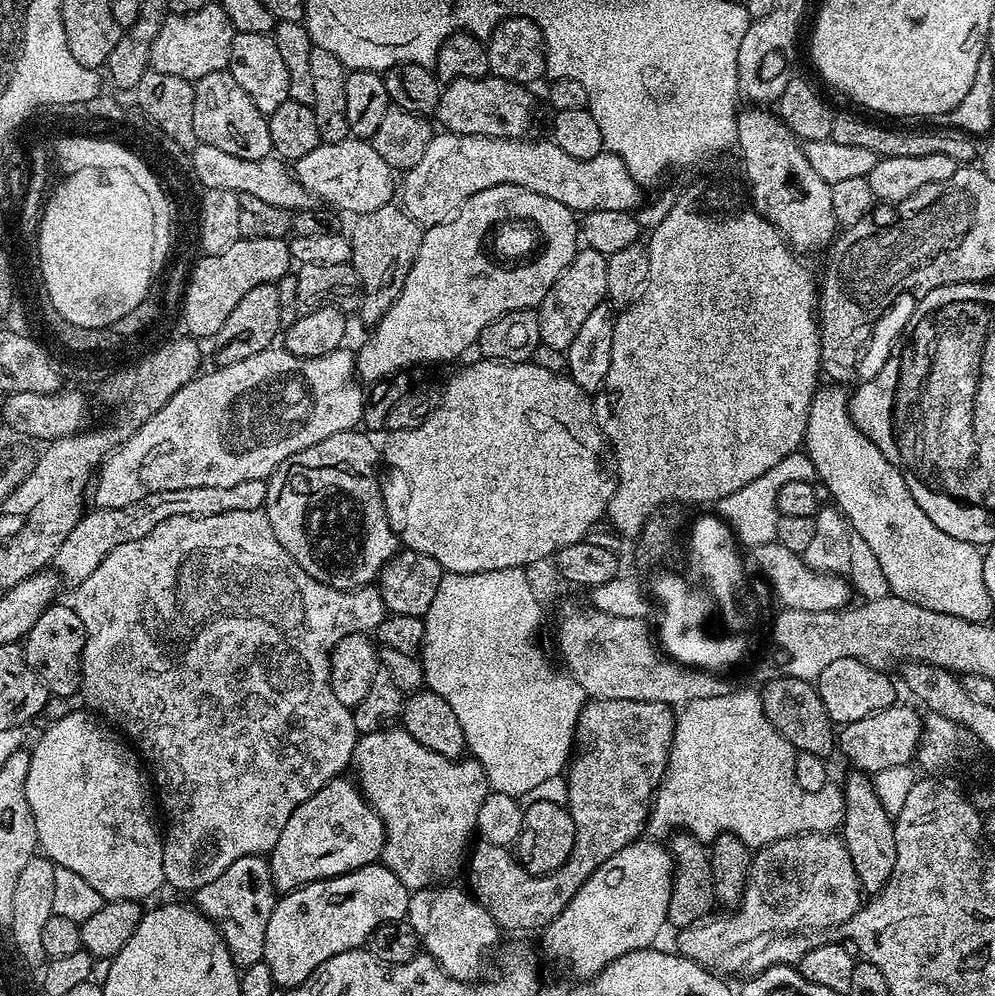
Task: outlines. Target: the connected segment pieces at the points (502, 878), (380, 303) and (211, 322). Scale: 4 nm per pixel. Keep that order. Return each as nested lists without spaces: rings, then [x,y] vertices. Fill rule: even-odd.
[[[589,699],[580,711],[580,717],[576,722],[575,743],[578,745],[578,751],[571,757],[570,763],[566,768],[566,777],[568,776],[568,800],[566,799],[566,807],[570,818],[574,818],[574,826],[576,833],[574,834],[574,850],[570,850],[570,858],[566,858],[566,862],[558,869],[557,872],[548,872],[545,876],[535,876],[530,874],[520,865],[519,860],[508,848],[503,848],[497,844],[491,844],[485,840],[479,843],[467,853],[466,856],[466,876],[468,872],[467,891],[473,900],[477,900],[481,906],[490,914],[490,918],[494,918],[501,930],[508,928],[512,932],[528,932],[531,928],[543,930],[547,928],[550,922],[554,922],[554,918],[558,918],[558,914],[562,914],[562,910],[566,910],[566,906],[574,898],[574,894],[578,894],[578,890],[582,890],[582,882],[586,882],[586,878],[590,878],[590,874],[594,874],[594,870],[598,870],[602,866],[602,862],[606,862],[606,858],[610,858],[614,854],[618,854],[618,850],[622,850],[627,844],[632,844],[635,840],[641,839],[642,833],[645,831],[648,814],[652,797],[656,794],[656,789],[660,786],[660,781],[664,779],[664,772],[668,769],[668,749],[672,746],[674,738],[674,730],[676,729],[677,713],[671,707],[662,702],[630,702],[629,700],[593,700]]]
[[[396,202],[378,206],[378,210],[361,212],[355,220],[356,225],[353,226],[352,232],[350,231],[350,263],[358,274],[362,289],[362,295],[359,297],[360,316],[368,326],[374,326],[398,298],[406,282],[406,274],[410,274],[410,266],[414,266],[418,246],[422,246],[424,241],[424,228],[417,220],[410,218],[410,214]]]
[[[241,238],[234,242],[234,246],[226,246],[222,254],[214,254],[213,257],[202,257],[198,269],[193,276],[192,286],[186,288],[184,294],[184,320],[192,328],[192,332],[202,335],[203,338],[215,338],[218,330],[226,323],[226,318],[242,302],[242,298],[249,290],[254,290],[254,286],[263,284],[276,284],[283,276],[289,275],[293,267],[292,250],[287,239],[279,240],[278,238]]]

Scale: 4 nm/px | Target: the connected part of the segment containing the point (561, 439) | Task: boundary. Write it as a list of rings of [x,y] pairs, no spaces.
[[[476,358],[473,364],[466,365],[445,388],[442,388],[440,405],[422,423],[410,430],[392,432],[389,437],[386,464],[397,468],[408,483],[408,505],[404,508],[404,536],[402,532],[403,547],[434,558],[434,562],[438,562],[445,572],[474,574],[507,568],[527,569],[528,564],[536,564],[547,556],[548,559],[555,557],[556,553],[561,552],[566,546],[585,539],[589,535],[588,531],[599,520],[605,519],[608,503],[616,489],[615,475],[600,465],[600,451],[605,451],[606,441],[596,419],[589,393],[583,392],[571,376],[542,370],[531,362],[506,364],[502,360]]]

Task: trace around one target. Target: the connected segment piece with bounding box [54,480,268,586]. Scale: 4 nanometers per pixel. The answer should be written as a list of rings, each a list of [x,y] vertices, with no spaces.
[[[251,480],[238,482],[238,486],[194,486],[190,490],[166,490],[158,494],[150,494],[142,498],[142,502],[134,502],[125,508],[96,508],[85,511],[79,522],[66,534],[66,542],[58,550],[54,568],[62,577],[63,583],[75,586],[86,582],[94,570],[122,542],[134,542],[134,538],[146,538],[158,522],[166,522],[166,518],[179,516],[209,516],[224,514],[226,510],[263,509],[266,502],[267,480]]]

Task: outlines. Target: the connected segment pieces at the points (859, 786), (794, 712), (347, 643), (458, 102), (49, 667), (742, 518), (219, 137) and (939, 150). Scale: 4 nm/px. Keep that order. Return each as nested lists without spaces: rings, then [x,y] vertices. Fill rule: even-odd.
[[[849,771],[849,776],[842,783],[844,793],[844,822],[842,839],[850,854],[854,874],[858,874],[861,893],[881,892],[894,874],[896,861],[896,826],[893,817],[882,806],[876,793],[873,777],[867,772]]]
[[[776,674],[765,684],[768,685],[761,687],[759,693],[762,710],[766,718],[770,718],[770,726],[774,726],[774,730],[778,730],[778,734],[782,734],[782,738],[786,738],[786,742],[790,742],[790,746],[797,752],[831,757],[831,752],[834,752],[834,725],[826,714],[826,706],[822,706],[822,698],[815,683]]]
[[[359,632],[342,638],[342,642],[338,642],[332,651],[330,682],[334,690],[334,698],[338,698],[338,702],[342,702],[342,706],[346,706],[350,710],[355,708],[358,702],[362,702],[362,698],[366,698],[366,693],[370,691],[370,682],[374,682],[378,664],[379,667],[385,668],[389,672],[394,686],[398,686],[398,690],[402,690],[406,694],[419,692],[425,687],[424,666],[417,657],[381,647],[379,649],[380,661],[376,661],[375,647],[377,648],[377,645],[365,633]]]
[[[491,74],[482,78],[458,78],[441,87],[434,120],[443,131],[458,132],[461,136],[493,136],[503,140],[518,140],[531,133],[528,131],[532,128],[532,96],[528,92],[531,91],[523,84],[515,84]]]
[[[54,602],[34,622],[28,635],[22,641],[24,657],[34,670],[34,674],[54,696],[69,696],[80,692],[80,659],[84,653],[86,630],[82,626],[82,618],[78,618],[76,611],[67,603]]]
[[[797,450],[786,454],[786,458],[782,458],[782,462],[778,462],[778,466],[770,466],[770,470],[766,470],[766,474],[762,474],[762,478],[754,478],[754,482],[746,482],[746,486],[742,486],[742,490],[734,490],[734,494],[726,494],[726,498],[716,501],[714,508],[720,519],[729,525],[741,545],[770,544],[775,541],[781,517],[776,505],[778,490],[782,490],[782,486],[786,486],[786,482],[806,482],[816,479],[814,462],[810,462],[807,452]]]
[[[227,70],[206,74],[206,78],[195,81],[194,84],[194,134],[199,143],[206,146],[215,146],[226,154],[235,154],[237,158],[250,158],[251,160],[261,160],[263,156],[273,155],[272,139],[270,138],[270,126],[268,116],[258,106],[254,106],[250,94],[238,86],[234,79],[234,74]]]
[[[840,112],[834,115],[831,139],[841,146],[863,146],[866,150],[874,150],[881,156],[901,156],[902,158],[918,158],[921,154],[947,154],[954,158],[957,165],[968,166],[977,159],[978,144],[967,132],[959,130],[934,130],[930,136],[911,136],[907,127],[887,128],[884,124],[875,124],[867,115],[856,112]],[[857,112],[857,113],[856,113]],[[864,115],[864,116],[859,116]],[[976,143],[976,144],[975,144]]]

